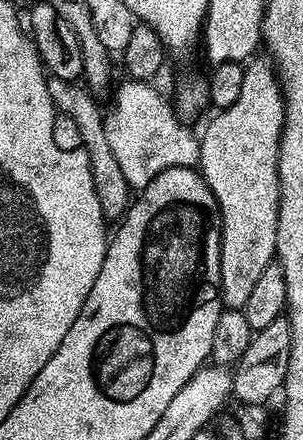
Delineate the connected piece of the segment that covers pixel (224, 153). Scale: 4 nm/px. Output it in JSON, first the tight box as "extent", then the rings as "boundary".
{"extent":[197,56,286,310],"boundary":[[[258,56],[246,66],[244,72],[244,84],[240,88],[240,96],[236,99],[236,104],[232,104],[226,110],[217,111],[213,115],[215,118],[206,126],[206,131],[200,134],[201,146],[199,148],[199,160],[197,165],[203,180],[208,184],[208,188],[216,196],[218,201],[218,213],[222,223],[222,243],[220,244],[220,297],[222,305],[227,310],[242,310],[248,304],[248,296],[251,295],[256,280],[260,280],[264,268],[268,268],[270,263],[276,258],[276,224],[278,223],[278,201],[280,200],[280,188],[278,187],[278,153],[280,152],[280,140],[282,139],[282,129],[286,119],[286,100],[282,96],[282,83],[278,80],[278,72],[274,69],[273,61],[266,56]]]}

